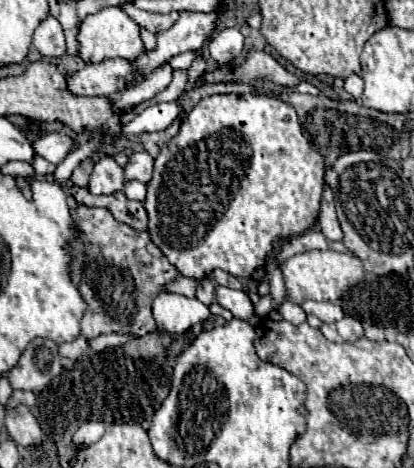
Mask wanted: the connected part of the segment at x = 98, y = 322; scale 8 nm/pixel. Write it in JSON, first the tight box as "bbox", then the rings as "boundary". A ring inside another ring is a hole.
{"bbox":[66,205,178,339],"boundary":[[[78,205],[72,209],[74,229],[80,237],[66,243],[70,251],[70,279],[86,299],[86,311],[80,319],[80,333],[92,339],[100,333],[132,333],[134,337],[156,331],[152,319],[152,299],[166,281],[178,277],[178,271],[150,241],[148,231],[134,231],[118,223],[110,211]]]}

